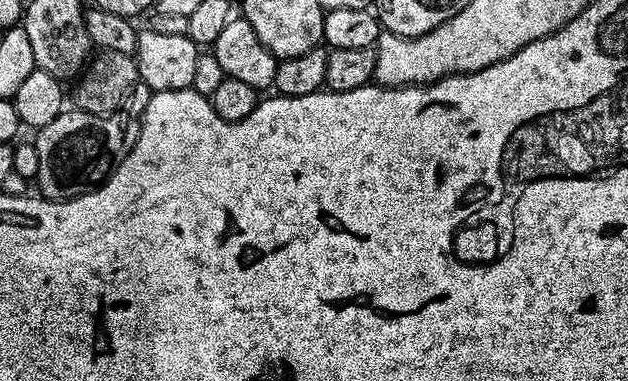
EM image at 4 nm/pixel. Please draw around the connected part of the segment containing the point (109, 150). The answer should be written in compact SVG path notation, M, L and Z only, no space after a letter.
M72 108L37 130L33 137L38 156L34 184L39 185L46 200L74 201L82 193L106 182L117 165L115 152L119 149L119 125L115 121L118 120L95 117L92 113Z

